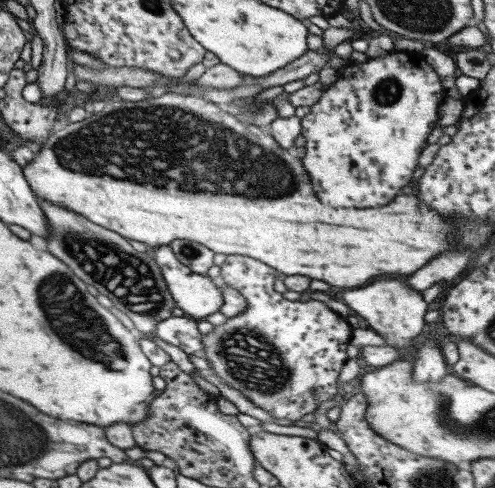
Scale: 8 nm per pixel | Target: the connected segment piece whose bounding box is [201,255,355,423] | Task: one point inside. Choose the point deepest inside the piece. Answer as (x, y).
(285, 356)

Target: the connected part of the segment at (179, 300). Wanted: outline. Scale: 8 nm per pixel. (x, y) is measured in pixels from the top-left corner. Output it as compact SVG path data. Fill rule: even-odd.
M168 245L159 246L153 255L154 262L160 267L162 278L175 300L176 307L181 308L195 319L204 319L209 314L214 314L220 310L223 303L222 291L212 283L211 278L204 274L192 272L176 258L175 252Z

